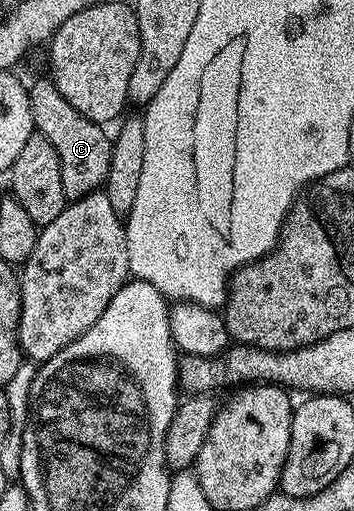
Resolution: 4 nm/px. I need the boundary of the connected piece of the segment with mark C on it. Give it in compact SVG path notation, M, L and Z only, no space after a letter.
M52 79L37 80L28 85L33 127L55 146L55 154L59 154L59 174L63 174L63 194L66 201L78 200L87 194L98 191L107 178L107 170L111 166L110 133L102 125L88 120L59 90Z

